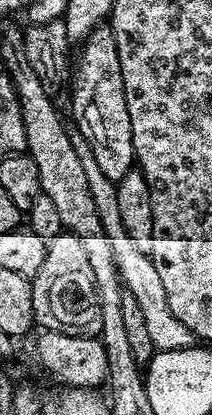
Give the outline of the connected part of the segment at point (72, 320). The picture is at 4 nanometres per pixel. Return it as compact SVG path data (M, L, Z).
M69 232L58 233L47 241L47 254L41 271L30 278L33 291L33 315L40 330L61 335L99 337L101 331L101 303L89 267L89 258L81 239Z

